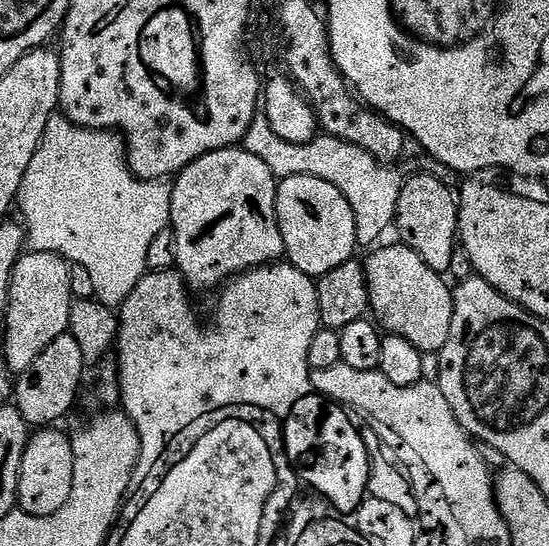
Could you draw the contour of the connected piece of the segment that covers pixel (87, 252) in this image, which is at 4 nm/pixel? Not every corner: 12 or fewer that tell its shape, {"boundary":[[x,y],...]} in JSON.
{"boundary":[[49,118],[17,208],[118,309],[171,222],[123,137]]}

